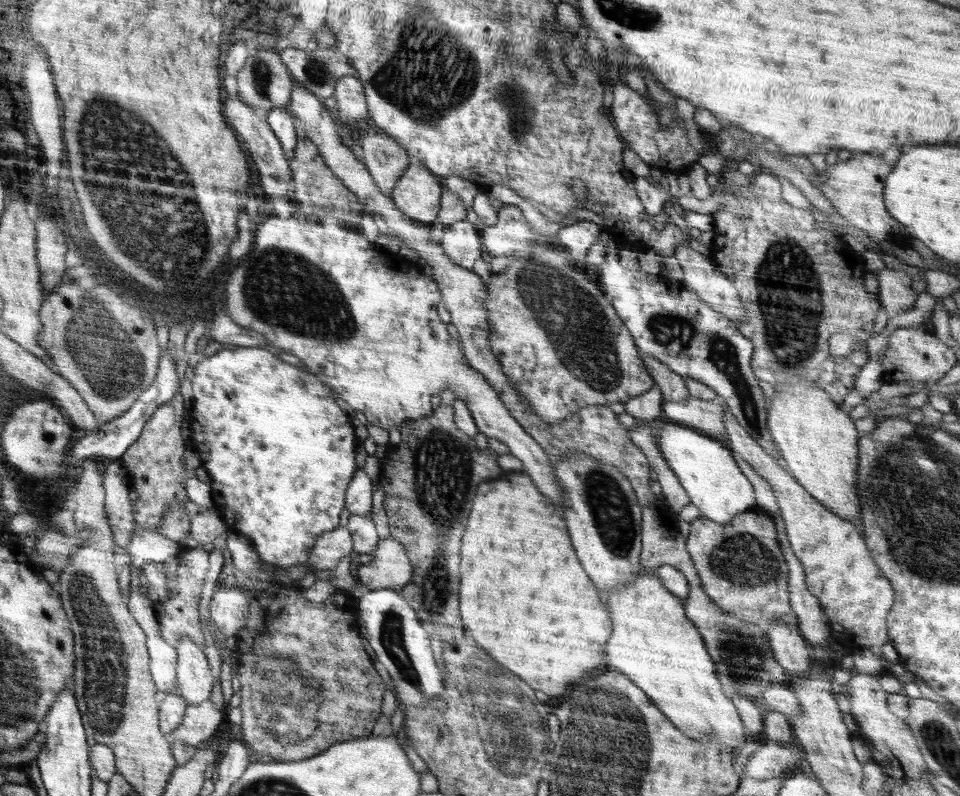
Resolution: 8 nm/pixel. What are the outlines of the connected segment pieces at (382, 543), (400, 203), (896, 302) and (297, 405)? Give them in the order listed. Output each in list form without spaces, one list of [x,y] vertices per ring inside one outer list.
[[[391,535],[379,539],[376,550],[372,552],[370,563],[354,566],[354,574],[367,590],[388,588],[399,593],[410,584],[413,566],[407,557],[407,550]]]
[[[413,161],[396,181],[391,198],[398,210],[426,227],[437,220],[442,190],[442,180]]]
[[[888,269],[874,272],[879,284],[878,299],[889,318],[914,307],[918,294],[912,291],[912,277],[905,271]]]
[[[238,347],[234,350],[222,349],[214,355],[206,357],[190,371],[193,390],[193,405],[189,415],[191,446],[198,452],[200,460],[211,480],[209,487],[214,492],[214,510],[227,523],[226,532],[239,533],[247,537],[264,562],[270,562],[278,568],[288,568],[294,564],[306,564],[310,551],[321,534],[330,532],[338,526],[340,512],[345,507],[345,494],[353,474],[356,472],[354,456],[358,438],[354,433],[355,421],[340,409],[336,403],[336,394],[322,382],[319,376],[310,373],[305,367],[300,368],[277,358],[270,351],[260,347]]]

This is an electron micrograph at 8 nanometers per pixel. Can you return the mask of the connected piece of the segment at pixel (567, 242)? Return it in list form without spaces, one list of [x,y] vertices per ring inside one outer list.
[[[584,219],[561,228],[554,240],[562,242],[568,248],[568,252],[574,258],[578,258],[578,262],[583,262],[588,249],[600,241],[601,231],[602,229],[598,224]]]

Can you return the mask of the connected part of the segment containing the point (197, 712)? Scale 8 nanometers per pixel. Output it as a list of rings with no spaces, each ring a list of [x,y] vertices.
[[[210,699],[186,707],[183,722],[166,736],[169,740],[181,740],[190,746],[206,744],[221,736],[227,708],[217,708]]]

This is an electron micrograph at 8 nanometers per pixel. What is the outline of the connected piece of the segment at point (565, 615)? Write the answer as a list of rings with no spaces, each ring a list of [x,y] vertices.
[[[523,471],[510,474],[509,480],[486,480],[478,485],[460,562],[460,616],[466,630],[498,664],[548,696],[562,694],[568,684],[598,668],[604,642],[612,634],[608,610],[574,554],[562,514],[563,509],[552,506]]]

